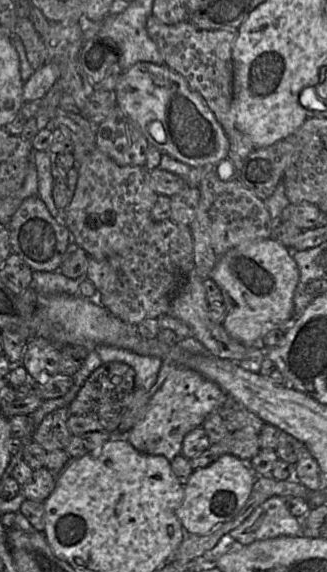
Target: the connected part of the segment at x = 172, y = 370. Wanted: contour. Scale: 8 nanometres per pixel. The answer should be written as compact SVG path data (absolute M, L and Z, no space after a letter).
M163 360L157 381L148 393L146 414L129 431L128 442L141 453L160 455L169 462L181 455L184 437L228 401L228 395L215 383L170 360Z

